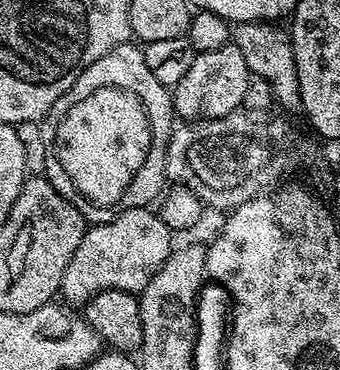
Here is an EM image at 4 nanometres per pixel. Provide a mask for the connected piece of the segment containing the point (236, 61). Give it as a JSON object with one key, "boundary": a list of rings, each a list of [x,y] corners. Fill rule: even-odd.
{"boundary":[[[233,42],[221,46],[221,50],[200,52],[193,58],[193,66],[189,66],[185,78],[181,78],[181,82],[175,84],[174,115],[183,122],[198,122],[225,118],[225,114],[238,112],[252,78],[249,66],[245,62],[245,54],[241,54],[241,50]]]}

